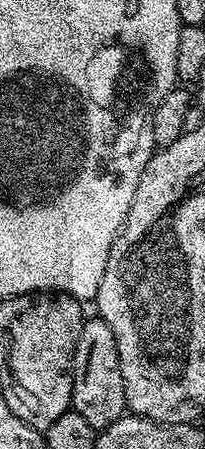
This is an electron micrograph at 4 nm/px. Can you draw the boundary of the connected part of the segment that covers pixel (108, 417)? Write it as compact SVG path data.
M92 317L84 322L81 333L77 337L71 376L73 377L71 407L77 413L81 413L81 417L85 417L89 425L97 429L108 427L127 411L117 341L113 337L113 329L109 329L104 319Z

